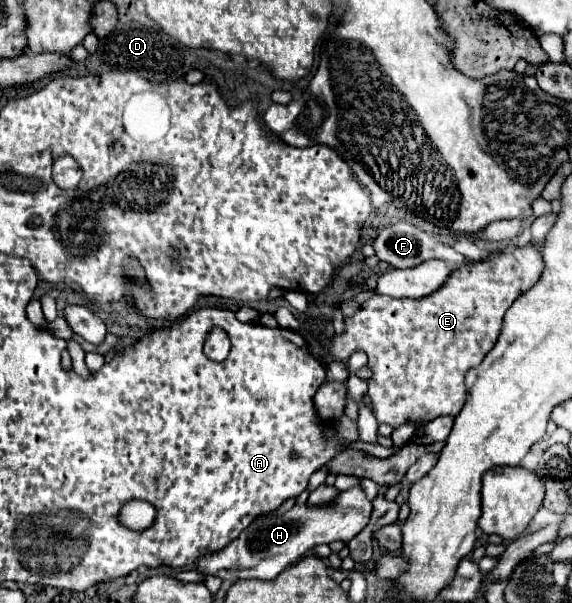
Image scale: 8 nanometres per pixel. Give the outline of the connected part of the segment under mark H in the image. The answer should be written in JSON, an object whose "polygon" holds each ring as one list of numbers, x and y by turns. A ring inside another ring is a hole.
{"polygon":[[353,487,341,493,341,497,329,507,293,507,283,515,267,513,255,519,241,535,217,553,205,553,197,561,195,569,201,575,215,575,227,581,237,579,273,579,285,567,299,561,315,545,331,541,351,541,371,517,371,501,365,497,361,487]]}

